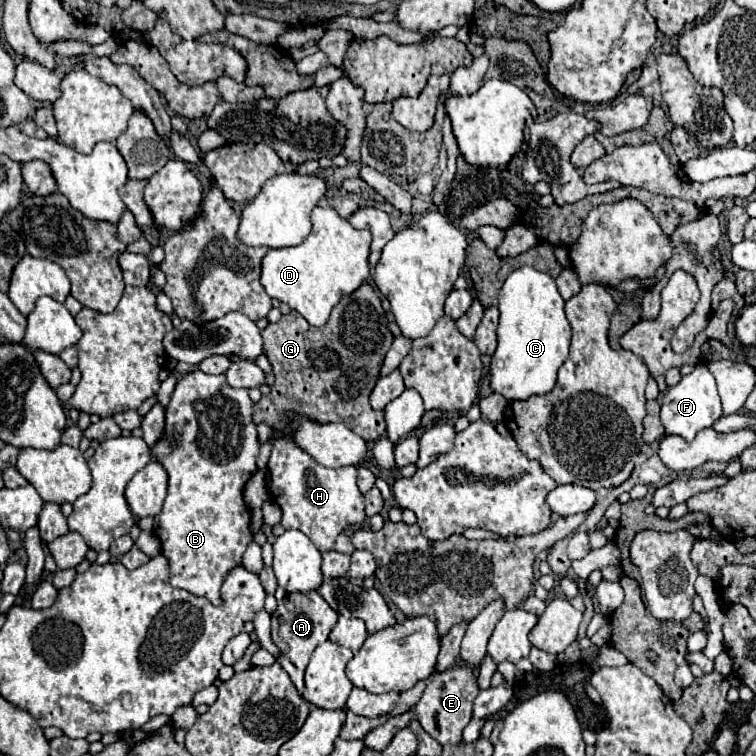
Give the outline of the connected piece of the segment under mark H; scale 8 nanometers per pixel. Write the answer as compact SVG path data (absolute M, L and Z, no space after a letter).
M286 437L272 439L272 455L268 461L270 493L282 509L280 525L284 529L302 531L320 553L334 547L336 537L354 523L362 523L364 497L356 487L356 467L326 469L316 463L302 447Z

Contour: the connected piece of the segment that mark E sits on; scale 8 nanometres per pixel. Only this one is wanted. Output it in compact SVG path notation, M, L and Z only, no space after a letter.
M456 665L446 671L434 673L428 677L426 691L422 693L422 699L414 707L416 719L424 727L428 735L432 735L436 741L442 745L458 745L462 741L462 731L472 719L472 705L478 695L478 683L476 683L476 673L472 671L470 665Z

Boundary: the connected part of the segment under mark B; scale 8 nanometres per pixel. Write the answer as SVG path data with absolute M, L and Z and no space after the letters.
M200 369L192 371L192 373L186 373L178 379L178 385L172 393L172 399L170 399L170 405L166 407L166 431L164 431L164 437L152 447L152 457L156 461L160 461L164 465L164 469L168 471L168 497L164 501L164 507L160 511L160 515L154 517L154 535L160 539L162 543L162 555L166 555L168 563L170 563L170 585L172 587L178 587L178 589L186 589L190 591L192 595L198 595L198 597L206 597L212 605L218 605L220 603L220 585L224 581L224 577L228 575L228 569L240 565L242 561L242 553L246 551L248 543L252 541L252 535L250 535L250 509L244 505L244 499L242 499L242 489L246 485L246 481L256 473L256 457L258 457L258 435L256 435L256 425L252 423L252 399L248 397L248 391L246 389L234 389L226 383L226 377L224 375L208 375L208 373L202 373Z

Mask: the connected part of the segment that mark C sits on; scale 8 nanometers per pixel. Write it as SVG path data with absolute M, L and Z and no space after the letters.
M524 265L512 271L498 295L498 349L492 355L490 387L508 401L544 395L556 383L556 371L568 359L572 327L564 313L564 299L550 273Z

